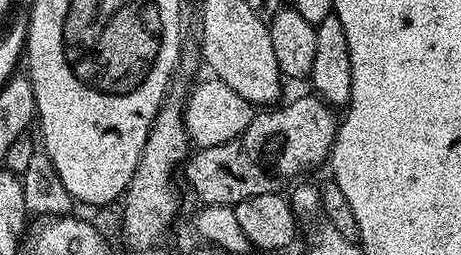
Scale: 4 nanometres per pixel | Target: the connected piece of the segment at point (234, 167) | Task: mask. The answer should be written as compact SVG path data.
M307 94L297 100L289 102L285 108L273 107L271 110L260 110L255 113L246 126L246 130L239 140L222 142L218 146L210 146L203 150L196 150L189 155L182 168L184 180L188 188L201 201L201 205L228 204L235 205L246 198L254 198L258 194L270 194L280 192L283 189L284 180L304 172L307 168L316 168L320 163L329 159L332 144L336 140L338 116L333 109L325 104L319 96Z

